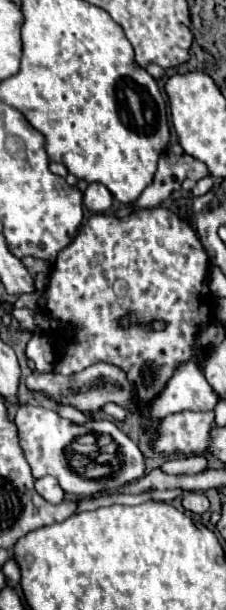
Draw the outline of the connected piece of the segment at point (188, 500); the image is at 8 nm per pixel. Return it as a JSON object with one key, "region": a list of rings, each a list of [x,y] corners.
{"region":[[[185,493],[183,495],[183,507],[191,513],[203,515],[205,511],[209,511],[209,499],[203,493]]]}

